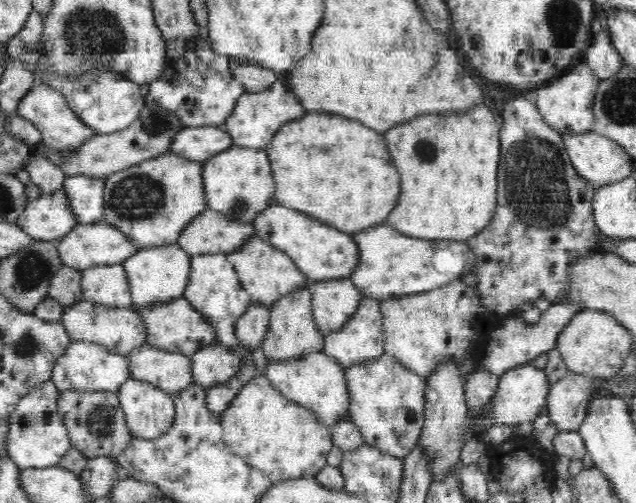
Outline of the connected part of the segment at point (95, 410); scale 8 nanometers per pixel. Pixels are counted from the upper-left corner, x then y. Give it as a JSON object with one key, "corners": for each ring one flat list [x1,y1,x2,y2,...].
{"corners":[[63,391,59,414,70,432,71,445,87,459,97,456,119,456,133,440,121,409,118,391]]}

